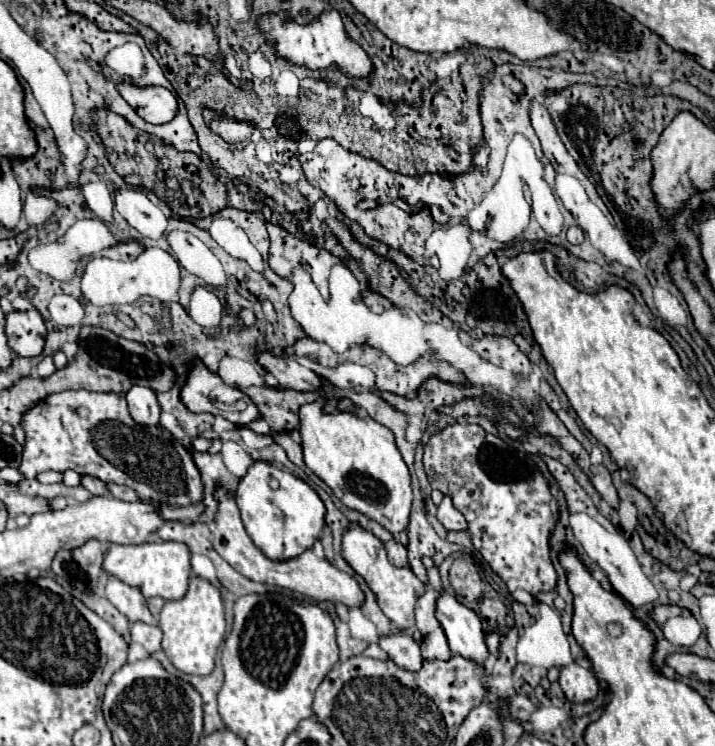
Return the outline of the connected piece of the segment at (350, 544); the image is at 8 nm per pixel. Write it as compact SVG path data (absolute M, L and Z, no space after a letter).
M347 522L343 536L341 536L341 554L347 560L347 564L355 570L355 574L359 574L369 586L369 590L375 594L377 604L383 610L383 614L399 628L401 626L413 628L415 626L415 604L425 592L425 584L417 578L417 574L409 566L395 566L393 562L389 562L383 542L375 538L373 532L365 530L357 522Z

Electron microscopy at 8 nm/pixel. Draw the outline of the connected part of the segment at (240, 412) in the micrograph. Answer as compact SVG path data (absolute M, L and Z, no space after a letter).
M195 358L189 362L189 370L187 370L187 382L183 384L181 388L181 394L179 394L181 402L185 404L185 408L189 412L195 412L195 414L201 414L201 412L209 412L209 414L221 414L225 420L229 422L235 422L235 424L249 424L253 422L259 412L257 412L257 406L253 404L253 400L241 392L239 388L233 388L229 384L225 384L221 380L221 376L217 372L211 372L201 358Z

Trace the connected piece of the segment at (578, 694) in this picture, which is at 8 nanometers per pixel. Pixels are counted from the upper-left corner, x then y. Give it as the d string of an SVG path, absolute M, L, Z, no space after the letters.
M577 662L561 668L559 684L569 702L587 702L593 700L599 692L597 678L591 674L591 670L583 668Z

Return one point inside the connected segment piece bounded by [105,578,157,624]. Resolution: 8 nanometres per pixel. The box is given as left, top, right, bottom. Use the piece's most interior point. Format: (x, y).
(127, 599)

